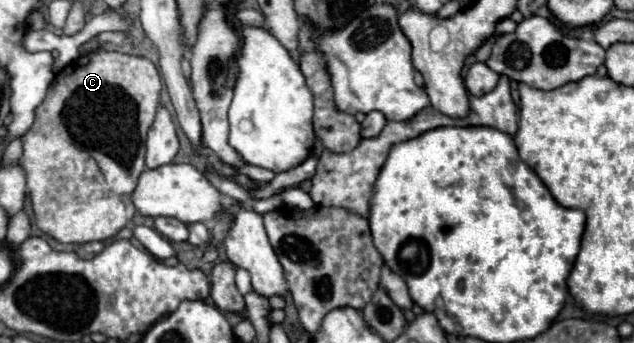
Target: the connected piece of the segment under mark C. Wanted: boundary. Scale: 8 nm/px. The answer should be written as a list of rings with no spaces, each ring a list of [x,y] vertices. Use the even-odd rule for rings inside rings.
[[[97,48],[95,52],[89,52],[85,56],[79,56],[75,62],[71,62],[69,66],[65,66],[55,80],[51,82],[45,100],[41,102],[41,106],[37,106],[35,110],[35,122],[29,128],[29,132],[25,132],[21,136],[23,140],[23,154],[19,158],[19,166],[25,170],[27,176],[27,190],[33,202],[33,214],[35,214],[35,224],[41,232],[49,234],[51,238],[63,242],[63,244],[85,244],[85,242],[93,242],[93,240],[107,240],[113,234],[117,234],[121,228],[125,228],[125,224],[135,216],[135,208],[131,202],[131,192],[137,186],[137,180],[141,176],[141,172],[145,170],[145,136],[149,126],[153,124],[155,118],[155,110],[159,106],[159,92],[161,92],[161,78],[159,72],[155,68],[155,64],[143,56],[131,56],[131,54],[121,54],[121,52],[107,52],[103,48]]]

